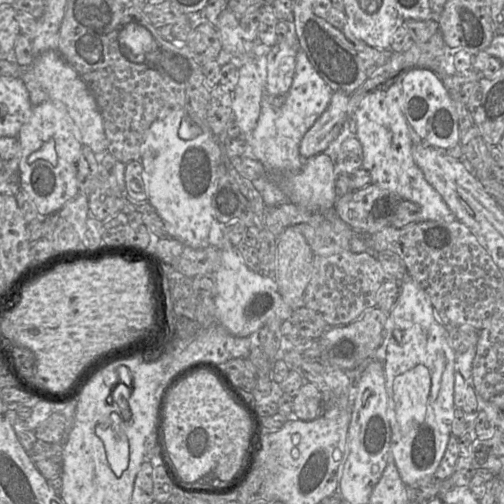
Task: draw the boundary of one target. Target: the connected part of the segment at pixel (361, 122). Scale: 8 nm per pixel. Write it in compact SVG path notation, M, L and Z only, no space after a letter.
M395 81L388 88L377 89L365 95L354 116L356 137L363 149L362 168L369 172L372 184L398 195L402 200L416 203L420 207L420 221L457 220L414 161L413 145L424 142L410 129L402 111L401 81Z

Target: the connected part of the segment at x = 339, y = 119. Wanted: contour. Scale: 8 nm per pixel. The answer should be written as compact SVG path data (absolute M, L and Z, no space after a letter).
M341 91L333 92L328 108L301 140L299 151L304 159L324 152L337 139L348 118L349 96Z

